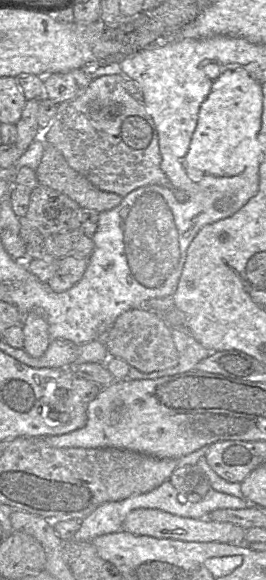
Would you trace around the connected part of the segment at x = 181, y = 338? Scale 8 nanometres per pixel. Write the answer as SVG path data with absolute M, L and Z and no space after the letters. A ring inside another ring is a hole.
M171 328L170 331L179 355L178 364L172 368L151 373L143 373L130 367L127 377L128 380L158 379L164 376L172 376L196 370L195 366L211 354L209 350L193 338L188 330L180 331L176 328Z

